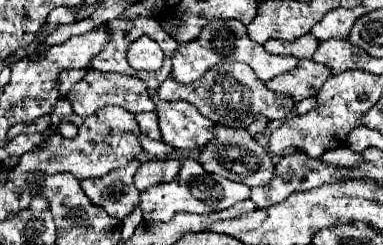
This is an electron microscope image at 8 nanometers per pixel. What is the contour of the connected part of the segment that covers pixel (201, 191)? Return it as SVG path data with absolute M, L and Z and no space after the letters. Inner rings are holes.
M186 159L180 167L180 173L174 177L174 181L154 185L152 189L146 189L140 195L140 209L142 209L144 221L168 221L178 211L204 215L204 213L228 209L234 203L244 201L244 199L250 199L250 187L248 185L240 185L240 183L230 181L226 177L206 173L196 159Z

